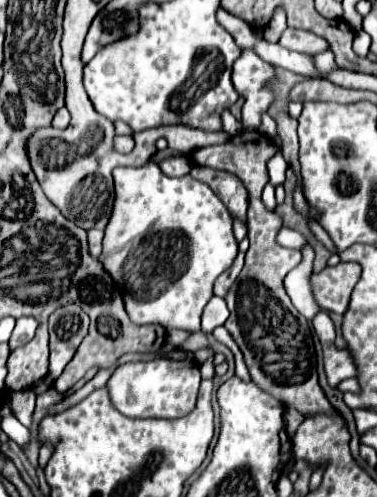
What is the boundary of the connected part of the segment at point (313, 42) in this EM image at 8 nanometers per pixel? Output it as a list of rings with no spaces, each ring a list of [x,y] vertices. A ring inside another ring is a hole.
[[[286,29],[278,41],[282,47],[290,49],[290,51],[300,51],[300,53],[308,53],[308,55],[316,55],[324,49],[328,49],[326,39],[304,31],[304,29]]]

